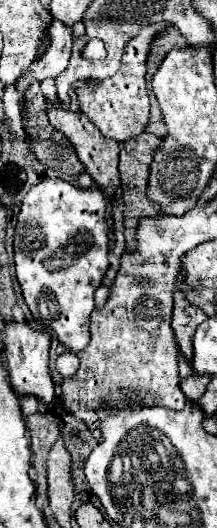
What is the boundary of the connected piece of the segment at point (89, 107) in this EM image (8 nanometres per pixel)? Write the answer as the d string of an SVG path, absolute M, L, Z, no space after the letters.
M155 22L139 30L139 34L125 46L123 52L123 64L119 72L107 80L101 80L99 84L87 84L85 88L77 90L81 110L93 120L93 124L101 130L103 136L113 138L117 142L129 140L133 136L139 136L149 120L149 96L145 86L145 74L147 74L147 56L151 42L161 36L167 30L169 22Z

